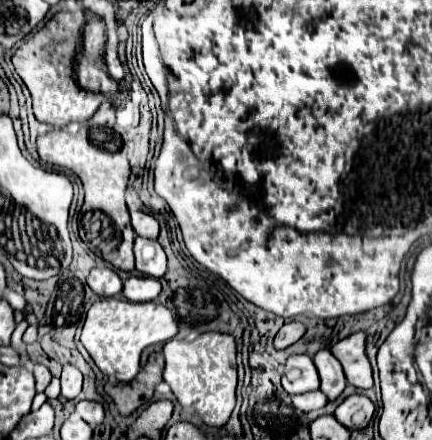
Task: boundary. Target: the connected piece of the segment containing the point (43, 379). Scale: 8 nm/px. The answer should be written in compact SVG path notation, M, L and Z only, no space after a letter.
M35 364L33 374L35 374L35 380L37 380L37 392L43 392L49 386L49 382L51 382L49 368L43 366L43 364Z

